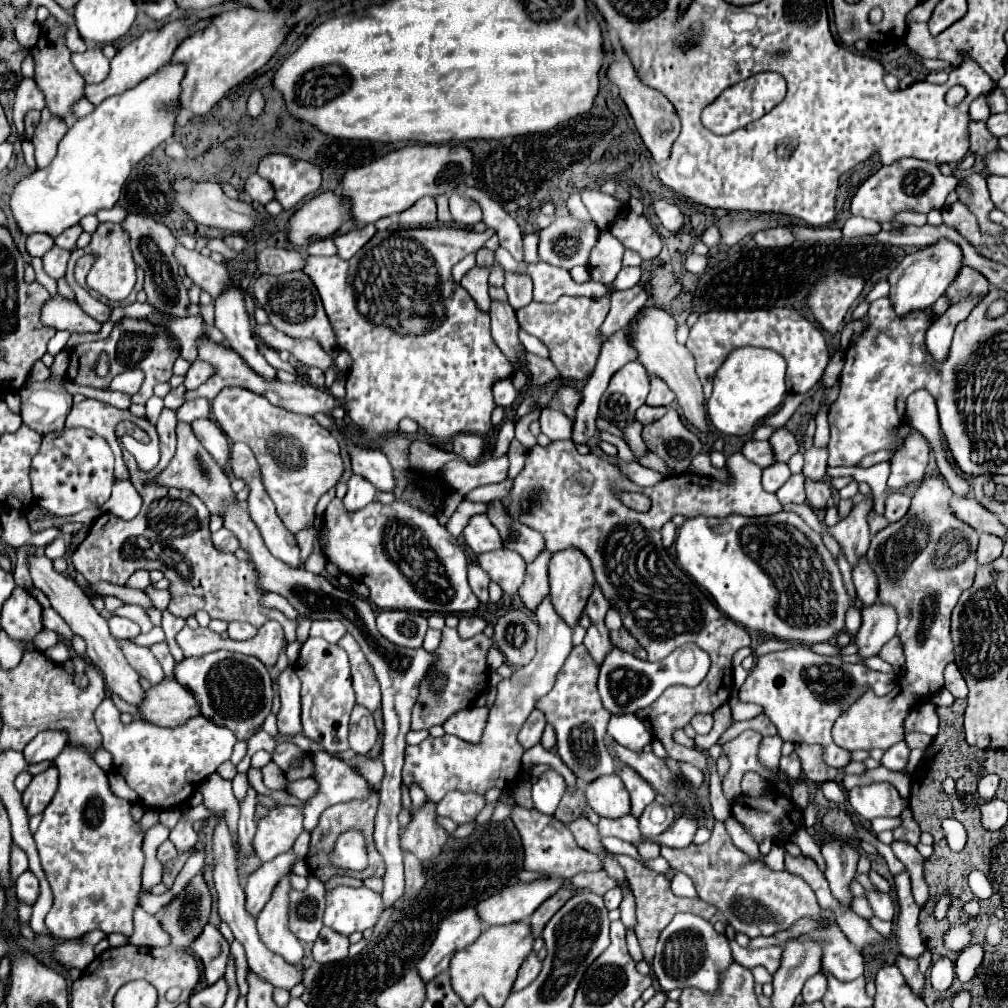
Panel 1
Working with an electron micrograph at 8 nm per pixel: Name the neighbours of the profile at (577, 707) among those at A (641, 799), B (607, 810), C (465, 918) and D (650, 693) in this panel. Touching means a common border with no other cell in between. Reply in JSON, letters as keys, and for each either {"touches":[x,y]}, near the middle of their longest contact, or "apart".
{"A":{"touches":[615,764]},"B":{"touches":[598,777]},"C":"apart","D":{"touches":[599,695]}}

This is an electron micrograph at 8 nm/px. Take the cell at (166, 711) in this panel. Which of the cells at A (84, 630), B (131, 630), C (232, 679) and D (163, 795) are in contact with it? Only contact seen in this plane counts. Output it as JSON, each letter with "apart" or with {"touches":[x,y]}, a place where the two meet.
{"A":{"touches":[142,699]},"B":"apart","C":{"touches":[190,693]},"D":{"touches":[168,726]}}

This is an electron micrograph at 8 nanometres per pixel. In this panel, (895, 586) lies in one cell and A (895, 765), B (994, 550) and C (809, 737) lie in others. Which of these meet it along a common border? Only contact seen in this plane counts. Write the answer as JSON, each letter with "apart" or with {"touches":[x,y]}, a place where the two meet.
{"A":{"touches":[894,744]},"B":{"touches":[976,549]},"C":{"touches":[850,706]}}

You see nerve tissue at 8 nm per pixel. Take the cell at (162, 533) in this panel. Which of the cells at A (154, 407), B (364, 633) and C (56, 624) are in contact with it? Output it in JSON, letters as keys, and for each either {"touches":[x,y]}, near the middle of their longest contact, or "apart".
{"A":{"touches":[159,415]},"B":{"touches":[256,577]},"C":"apart"}

